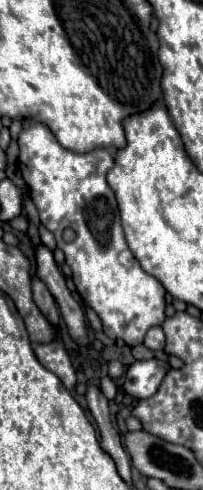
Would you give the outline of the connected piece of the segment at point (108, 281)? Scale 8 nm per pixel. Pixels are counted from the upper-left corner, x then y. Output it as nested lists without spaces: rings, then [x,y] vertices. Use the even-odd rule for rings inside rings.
[[[36,121],[22,129],[18,147],[18,169],[28,185],[42,225],[54,233],[58,247],[66,255],[66,263],[72,267],[72,279],[84,305],[98,313],[104,333],[110,339],[124,339],[130,347],[140,345],[146,331],[162,325],[166,319],[166,291],[156,277],[140,267],[126,243],[116,197],[106,181],[116,153],[112,149],[72,153],[56,141],[46,125]],[[66,229],[74,231],[74,239],[64,239]]]

